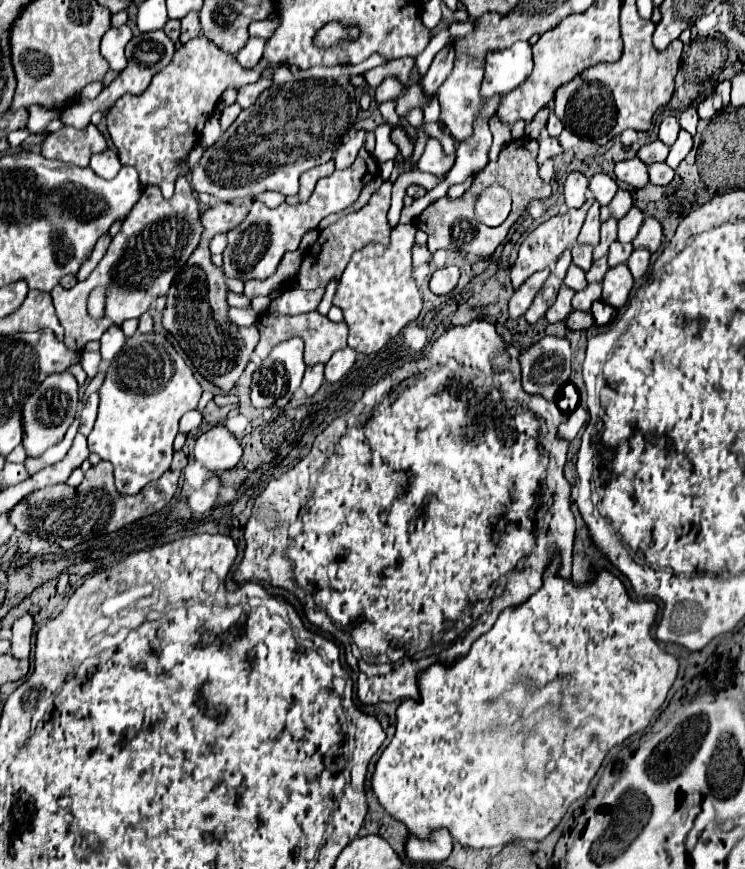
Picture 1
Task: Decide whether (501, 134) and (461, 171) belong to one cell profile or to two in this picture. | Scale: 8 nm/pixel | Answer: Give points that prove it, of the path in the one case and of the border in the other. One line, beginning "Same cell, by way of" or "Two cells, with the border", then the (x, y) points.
Two cells, with the border (489, 119), (489, 127), (491, 133), (493, 134), (493, 142), (487, 153), (489, 162)

